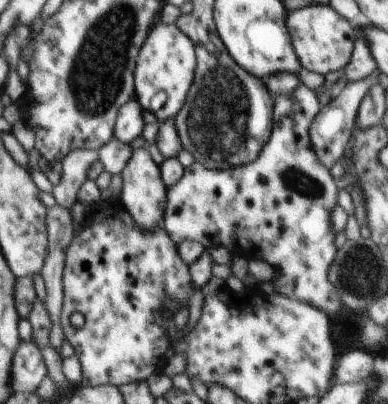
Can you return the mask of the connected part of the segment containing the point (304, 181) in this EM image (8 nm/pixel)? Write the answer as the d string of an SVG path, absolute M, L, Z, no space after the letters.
M304 83L286 94L277 94L273 100L273 135L261 155L249 165L222 170L209 169L194 161L186 168L183 177L168 188L161 226L176 245L191 240L204 245L206 249L224 246L244 259L266 261L274 269L274 278L265 287L266 291L315 306L328 316L335 315L341 311L344 303L328 274L338 251L334 242L337 233L330 217L332 209L338 204L340 191L330 168L323 167L317 161L309 141L309 129L321 106L316 91Z

